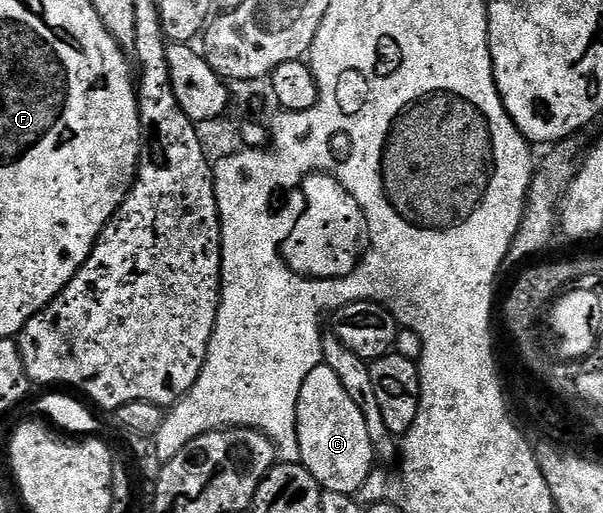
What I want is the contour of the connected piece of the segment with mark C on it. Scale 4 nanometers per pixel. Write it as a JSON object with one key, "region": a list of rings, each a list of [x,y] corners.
{"region":[[[323,364],[311,368],[307,380],[303,380],[297,405],[297,435],[300,465],[315,476],[322,491],[356,495],[375,469],[371,435],[367,433],[363,412],[347,396],[347,388],[343,388],[339,376]]]}

